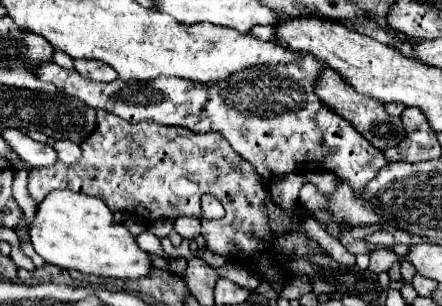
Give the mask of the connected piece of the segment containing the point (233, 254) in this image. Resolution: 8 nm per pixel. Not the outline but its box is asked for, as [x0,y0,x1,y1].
[28,110,326,268]

